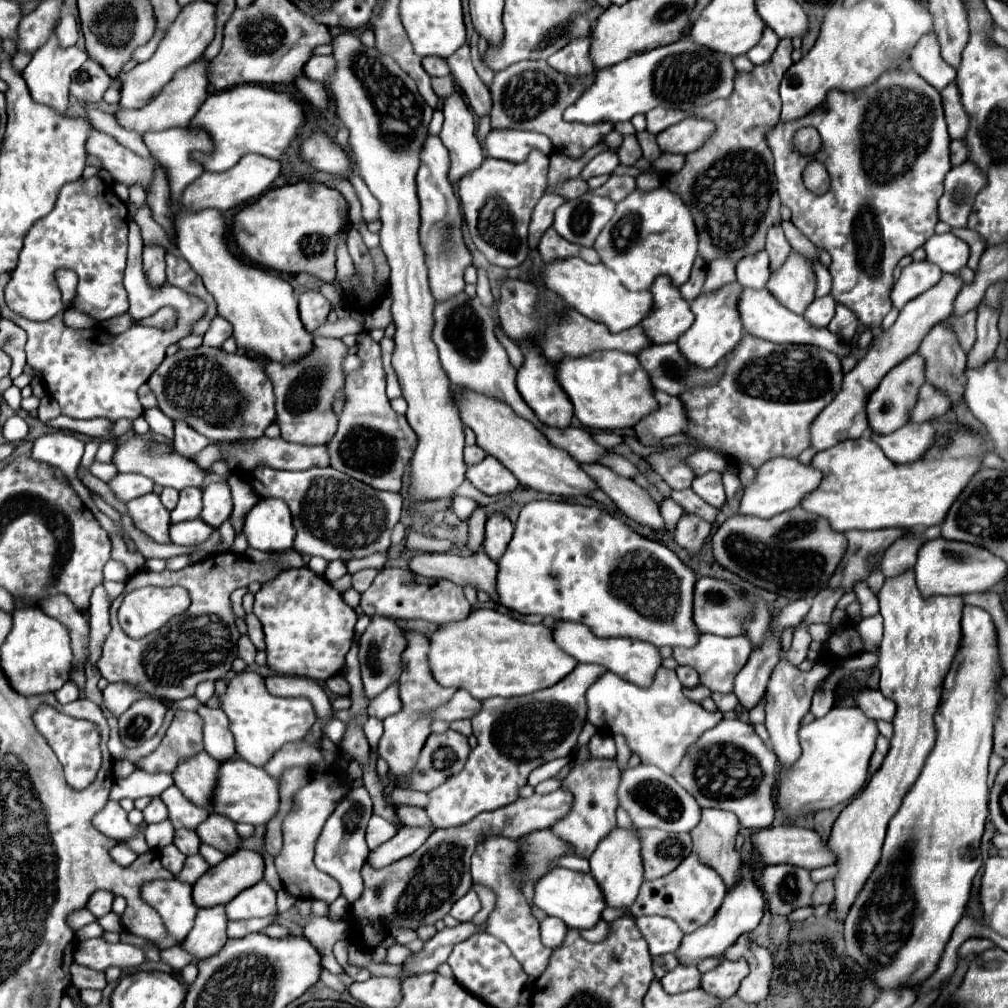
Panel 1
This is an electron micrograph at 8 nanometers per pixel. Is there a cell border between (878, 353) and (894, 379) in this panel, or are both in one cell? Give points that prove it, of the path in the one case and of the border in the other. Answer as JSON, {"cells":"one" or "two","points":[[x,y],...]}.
{"cells":"two","points":[[867,408],[870,395],[878,388],[884,375],[890,369],[896,367],[898,363],[904,361],[906,357],[918,352]]}

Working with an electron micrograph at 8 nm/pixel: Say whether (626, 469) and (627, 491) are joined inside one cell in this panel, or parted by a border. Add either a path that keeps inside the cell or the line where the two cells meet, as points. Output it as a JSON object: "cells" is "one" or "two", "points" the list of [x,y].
{"cells":"two","points":[[599,462],[602,465],[606,465],[606,467],[611,467],[618,475],[634,480]]}

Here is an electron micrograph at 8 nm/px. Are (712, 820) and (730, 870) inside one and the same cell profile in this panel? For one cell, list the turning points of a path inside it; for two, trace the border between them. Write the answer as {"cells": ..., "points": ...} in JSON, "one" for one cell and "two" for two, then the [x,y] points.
{"cells":"one","points":[[725,836]]}

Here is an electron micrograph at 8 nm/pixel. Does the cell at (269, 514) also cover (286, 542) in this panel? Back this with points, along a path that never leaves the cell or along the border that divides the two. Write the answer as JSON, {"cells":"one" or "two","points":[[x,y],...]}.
{"cells":"one","points":[[275,528]]}

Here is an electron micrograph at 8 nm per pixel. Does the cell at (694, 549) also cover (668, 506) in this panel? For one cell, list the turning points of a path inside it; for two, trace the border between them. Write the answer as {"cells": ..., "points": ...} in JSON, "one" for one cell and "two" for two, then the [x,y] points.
{"cells":"two","points":[[673,534],[673,532],[675,532],[676,530],[677,524],[679,523],[679,520],[682,518],[682,515],[685,512]]}

